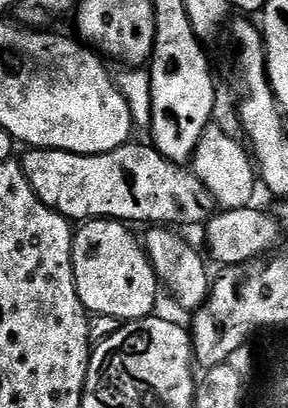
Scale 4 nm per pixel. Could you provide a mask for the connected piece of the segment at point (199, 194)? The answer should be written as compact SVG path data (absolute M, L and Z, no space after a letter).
M128 143L117 147L111 153L98 153L97 155L81 155L80 153L70 153L64 149L33 149L28 148L27 154L21 158L23 166L23 174L29 179L29 183L33 187L33 191L38 195L50 209L57 210L61 216L70 219L75 223L83 223L88 219L110 219L112 221L122 221L124 223L136 223L135 221L151 221L147 223L174 223L179 225L199 225L206 226L207 222L217 212L217 202L213 194L209 191L209 187L205 187L205 183L190 168L180 167L175 162L170 161L167 157L162 157L154 144L135 145L136 143Z

